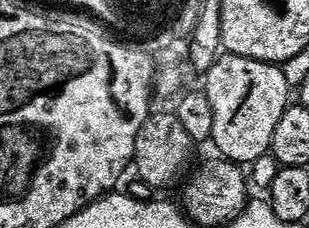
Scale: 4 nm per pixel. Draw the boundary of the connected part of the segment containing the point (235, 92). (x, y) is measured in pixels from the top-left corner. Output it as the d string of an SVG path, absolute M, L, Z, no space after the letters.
M227 53L216 59L205 81L205 92L213 107L211 141L219 148L218 156L240 167L262 162L271 152L273 131L277 131L277 123L281 123L281 115L287 110L287 96L293 93L282 68L270 61Z

